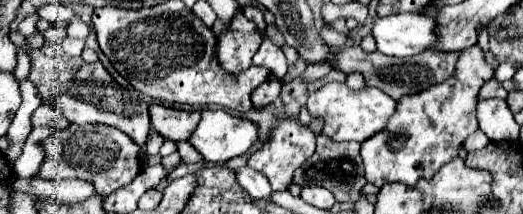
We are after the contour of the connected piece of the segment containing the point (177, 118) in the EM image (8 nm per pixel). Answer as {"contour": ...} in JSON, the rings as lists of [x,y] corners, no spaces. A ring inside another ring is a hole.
{"contour":[[[149,104],[151,126],[169,140],[187,140],[199,122],[199,112],[165,108],[161,104]]]}

